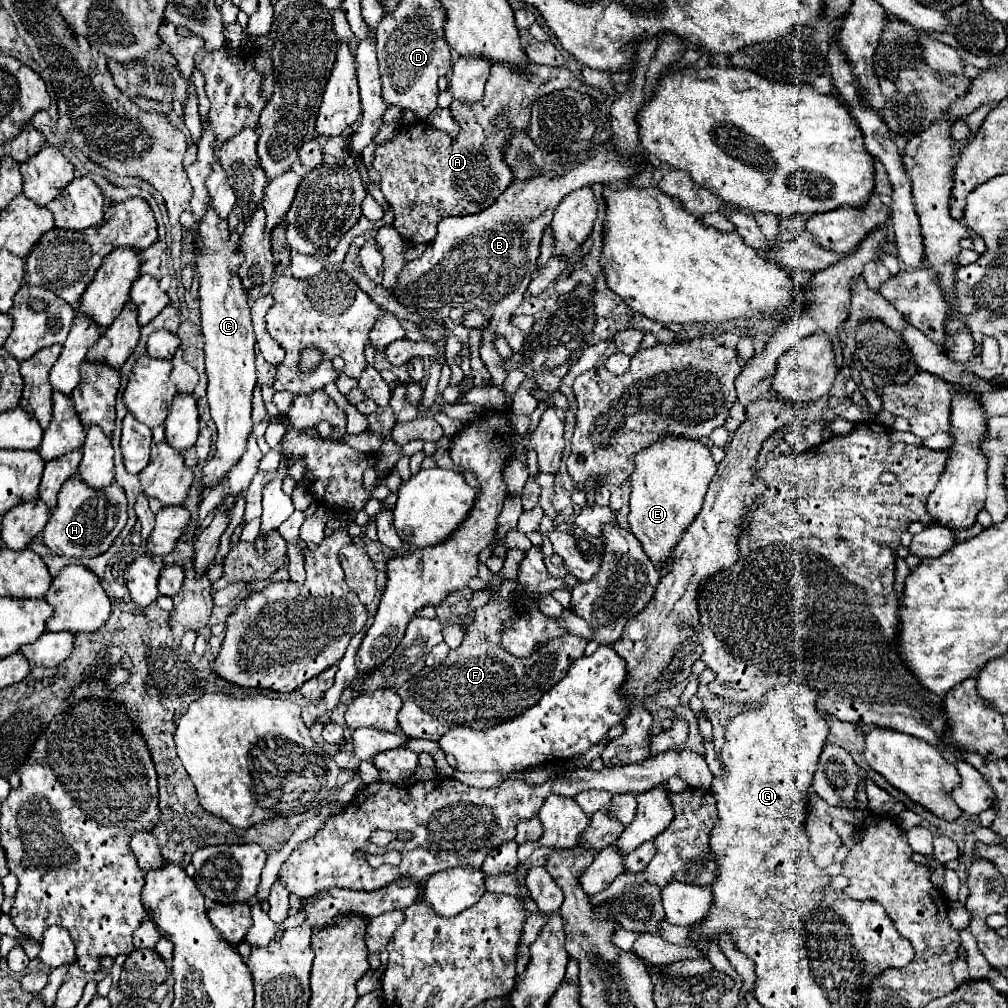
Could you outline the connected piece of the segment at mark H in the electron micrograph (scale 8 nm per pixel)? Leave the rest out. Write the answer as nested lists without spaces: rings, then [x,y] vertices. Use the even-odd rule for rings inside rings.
[[[79,473],[67,479],[59,493],[59,503],[53,509],[49,523],[43,529],[43,541],[55,555],[65,557],[95,557],[105,553],[113,539],[127,523],[127,499],[123,487],[111,483],[107,489],[89,487]]]

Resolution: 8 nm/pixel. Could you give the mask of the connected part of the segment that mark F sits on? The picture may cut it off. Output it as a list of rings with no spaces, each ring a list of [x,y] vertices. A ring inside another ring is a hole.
[[[489,599],[475,611],[473,625],[465,627],[465,639],[459,649],[451,651],[437,667],[425,667],[409,683],[397,687],[403,701],[399,711],[399,727],[413,739],[437,741],[447,727],[493,727],[505,719],[513,719],[533,707],[545,691],[557,685],[573,661],[583,657],[587,641],[575,635],[563,635],[527,659],[517,659],[501,647],[501,631],[509,623],[513,601]]]

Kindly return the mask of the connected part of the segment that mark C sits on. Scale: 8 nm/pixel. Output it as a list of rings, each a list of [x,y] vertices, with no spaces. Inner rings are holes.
[[[207,203],[205,217],[199,221],[199,253],[197,253],[197,275],[199,275],[199,309],[203,329],[203,351],[205,351],[205,373],[209,379],[207,399],[211,417],[217,425],[217,451],[215,457],[203,467],[203,485],[211,487],[223,479],[233,465],[243,457],[247,449],[247,437],[251,433],[251,393],[257,383],[255,375],[255,333],[251,325],[251,309],[241,277],[237,275],[243,263],[237,241],[233,243],[233,231],[227,219],[221,219],[213,205]]]

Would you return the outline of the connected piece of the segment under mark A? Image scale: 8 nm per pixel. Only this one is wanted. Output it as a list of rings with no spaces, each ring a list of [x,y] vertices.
[[[495,63],[485,83],[481,103],[451,103],[451,115],[459,123],[455,137],[431,125],[421,125],[419,121],[401,127],[391,141],[379,145],[373,167],[381,173],[381,191],[395,211],[393,227],[397,233],[411,243],[431,243],[437,235],[437,223],[443,217],[469,215],[471,211],[489,207],[513,181],[513,173],[505,163],[509,133],[529,127],[531,107],[539,97],[565,87],[589,93],[597,101],[606,98],[601,91],[577,79],[567,67],[529,63],[525,69],[515,69],[505,63]]]

